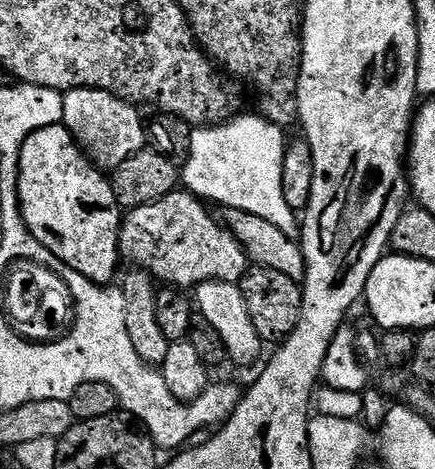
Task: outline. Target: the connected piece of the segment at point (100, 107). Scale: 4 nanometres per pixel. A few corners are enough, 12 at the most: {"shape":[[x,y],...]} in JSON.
{"shape":[[98,88],[63,102],[65,129],[102,170],[147,144],[136,107]]}

